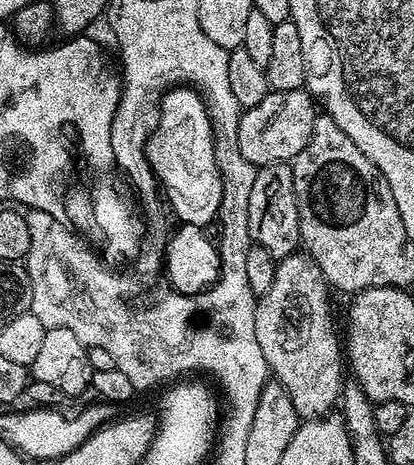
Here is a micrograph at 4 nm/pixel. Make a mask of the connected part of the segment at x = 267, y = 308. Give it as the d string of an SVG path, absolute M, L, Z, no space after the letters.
M304 251L291 253L280 258L275 267L275 279L265 293L260 294L253 311L255 323L255 339L263 351L263 359L269 364L270 374L291 395L291 403L295 407L298 418L312 419L326 416L329 409L338 404L343 380L343 345L337 342L337 333L333 330L333 309L329 306L331 286L326 281L323 271L312 257Z

